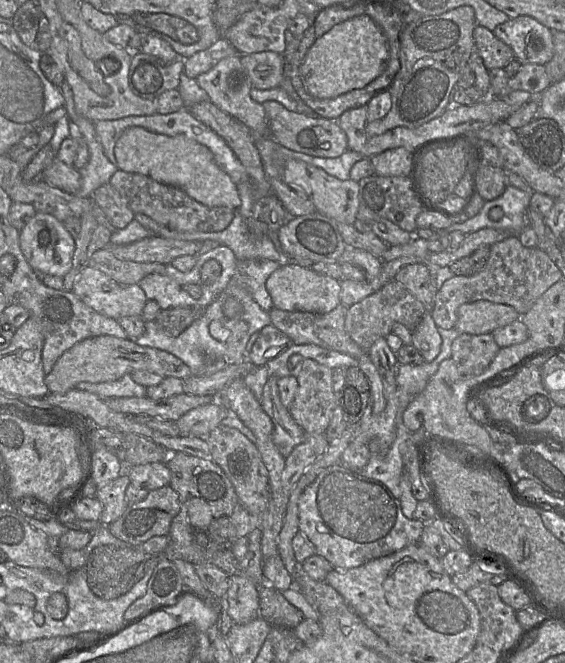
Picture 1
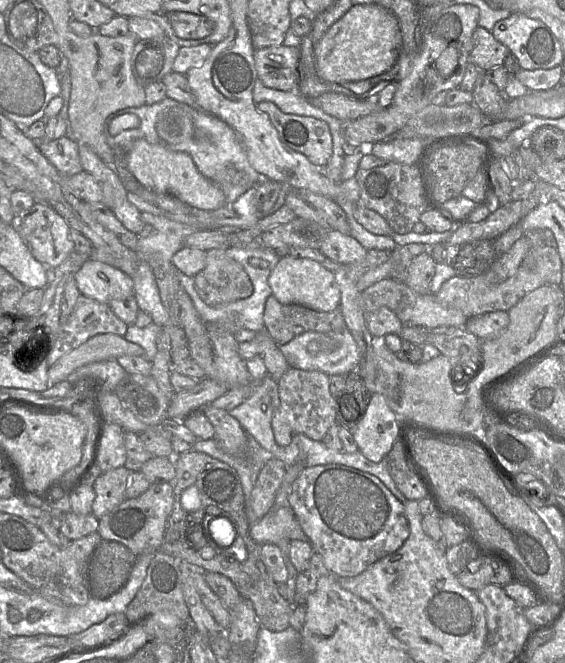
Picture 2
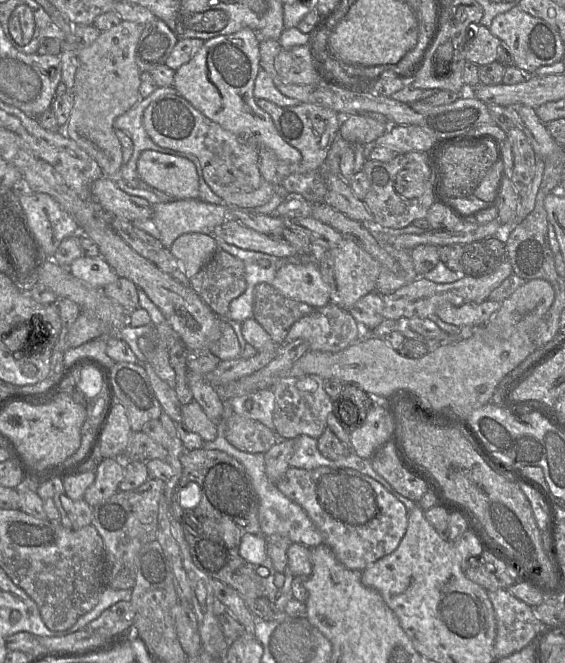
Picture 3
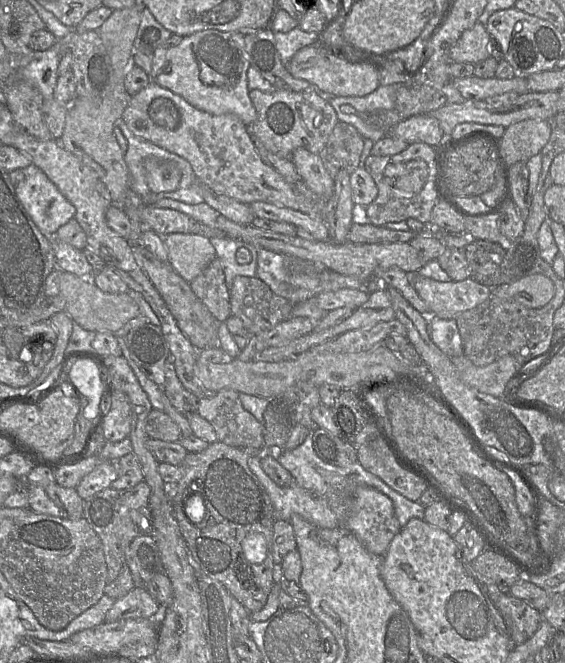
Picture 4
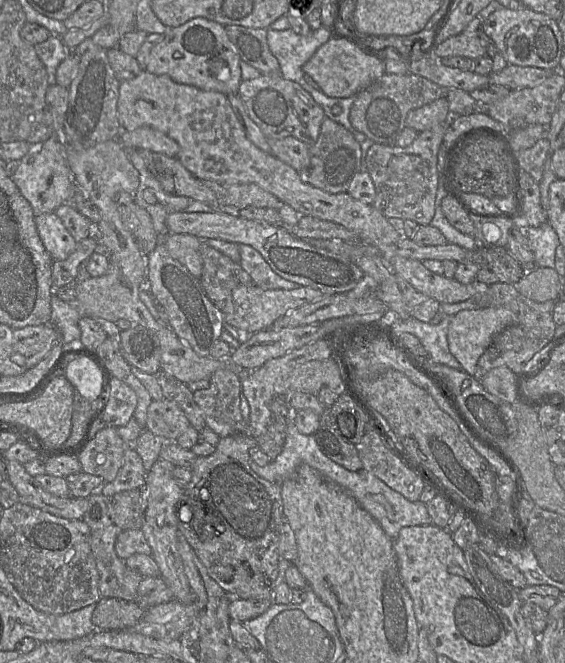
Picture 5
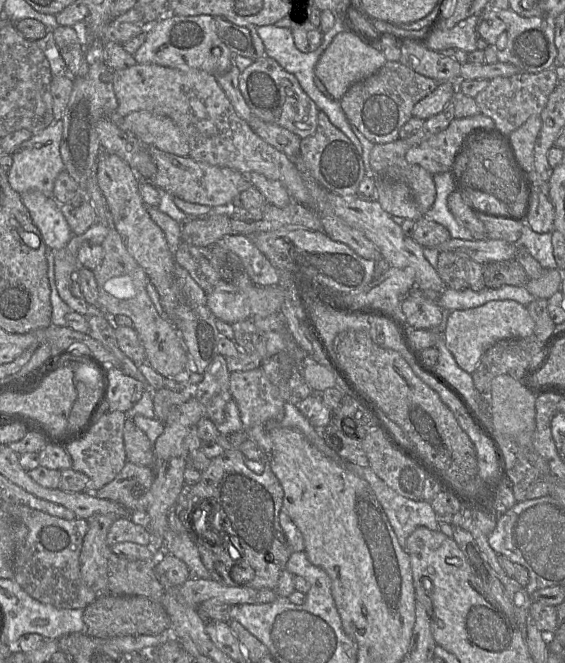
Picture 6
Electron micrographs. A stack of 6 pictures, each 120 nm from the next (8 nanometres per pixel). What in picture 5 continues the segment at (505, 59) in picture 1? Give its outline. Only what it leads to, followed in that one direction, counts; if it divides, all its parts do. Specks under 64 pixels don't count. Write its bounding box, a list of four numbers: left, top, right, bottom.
[433,17,487,59]

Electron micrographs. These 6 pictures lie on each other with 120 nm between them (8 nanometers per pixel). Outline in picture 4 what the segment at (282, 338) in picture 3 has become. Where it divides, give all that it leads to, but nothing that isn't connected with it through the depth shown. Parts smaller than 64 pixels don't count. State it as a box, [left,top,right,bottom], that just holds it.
[229,276,294,335]

